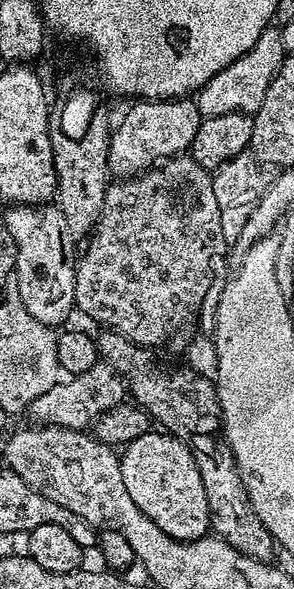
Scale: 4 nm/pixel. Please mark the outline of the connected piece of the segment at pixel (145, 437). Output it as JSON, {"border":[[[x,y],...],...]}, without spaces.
{"border":[[[149,429],[122,448],[119,464],[125,489],[129,497],[133,497],[133,505],[137,505],[137,509],[157,525],[157,529],[182,543],[192,543],[211,531],[205,485],[191,448],[184,440],[159,429]]]}

